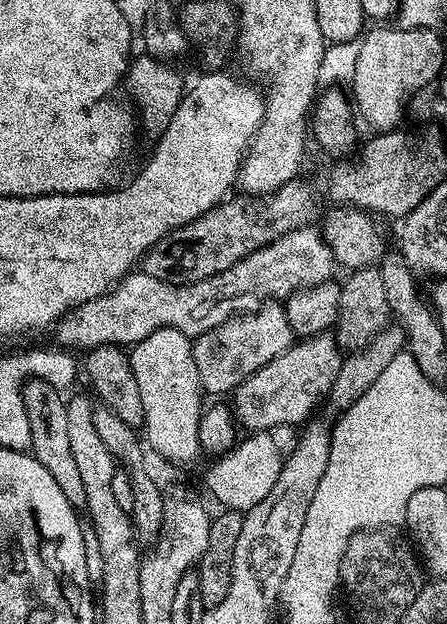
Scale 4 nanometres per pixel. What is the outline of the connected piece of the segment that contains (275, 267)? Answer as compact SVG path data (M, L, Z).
M306 227L291 231L247 255L247 259L235 263L227 271L194 285L163 283L163 279L151 279L151 275L134 271L108 293L66 313L55 326L56 344L73 351L77 348L88 351L96 345L132 347L161 328L174 328L190 339L196 339L231 317L256 310L262 303L287 299L298 289L332 282L333 253L324 236L315 230Z

